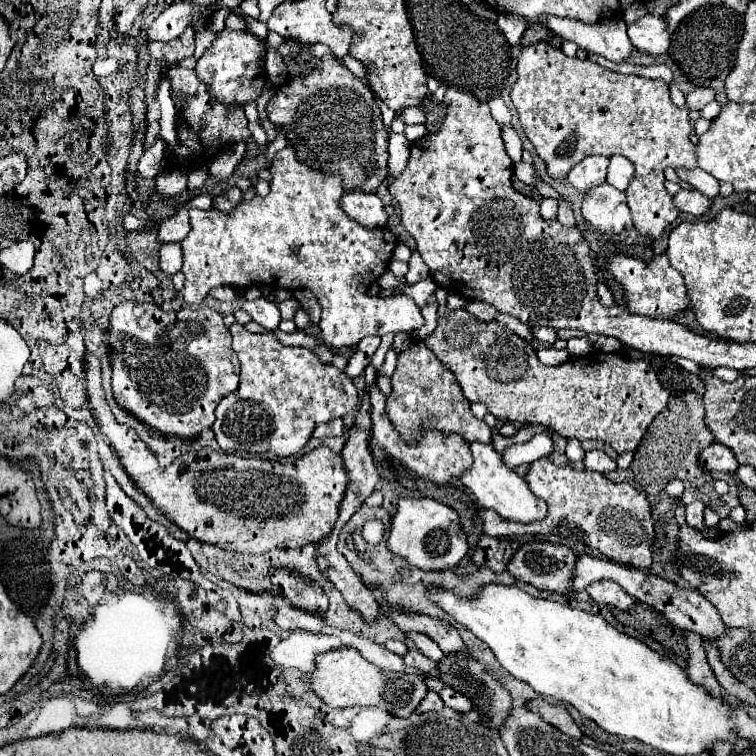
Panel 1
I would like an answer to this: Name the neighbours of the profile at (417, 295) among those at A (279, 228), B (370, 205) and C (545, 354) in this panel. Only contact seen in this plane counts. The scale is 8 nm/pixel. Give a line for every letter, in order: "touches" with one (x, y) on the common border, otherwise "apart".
A: touches (409, 297)
B: apart
C: apart

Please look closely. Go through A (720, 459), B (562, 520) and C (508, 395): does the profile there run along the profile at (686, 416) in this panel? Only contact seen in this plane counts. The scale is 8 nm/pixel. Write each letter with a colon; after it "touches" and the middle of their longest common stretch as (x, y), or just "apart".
A: touches (699, 456)
B: touches (641, 491)
C: touches (651, 422)

